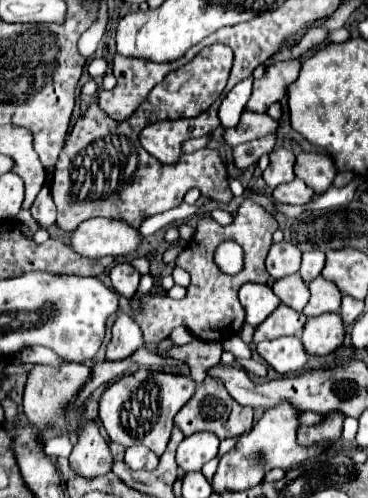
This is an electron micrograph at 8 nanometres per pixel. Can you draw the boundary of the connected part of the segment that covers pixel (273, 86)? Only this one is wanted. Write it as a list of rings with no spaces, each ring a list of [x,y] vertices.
[[[299,58],[268,67],[265,74],[255,80],[253,94],[251,100],[247,102],[247,108],[255,112],[267,112],[267,108],[273,102],[281,102],[283,96],[287,94],[287,86],[297,80],[299,70],[301,70]]]

